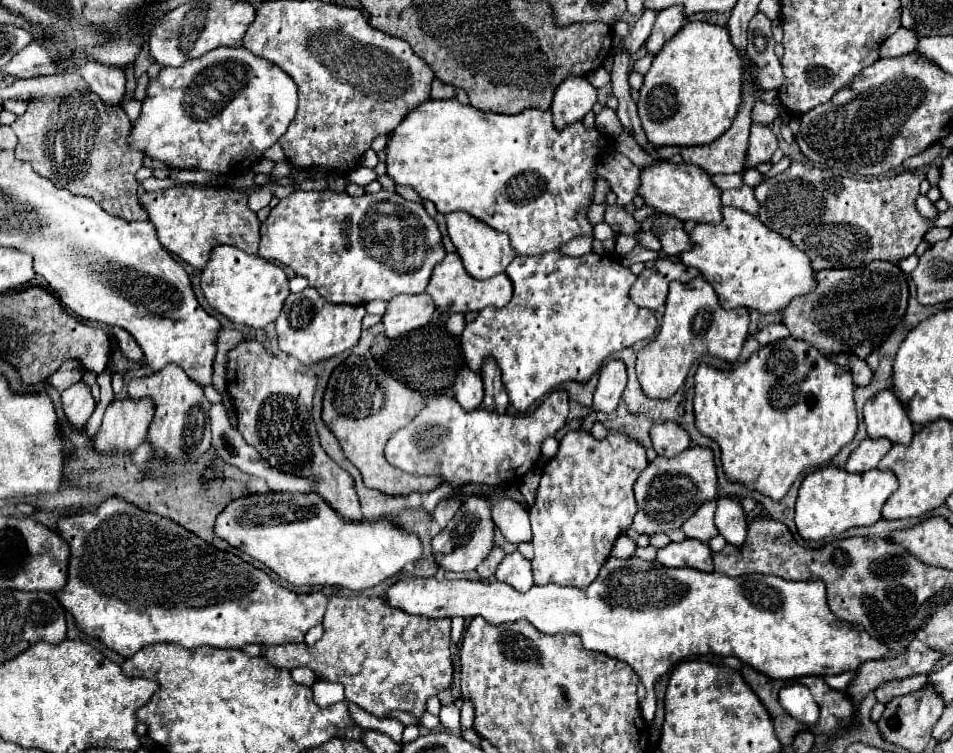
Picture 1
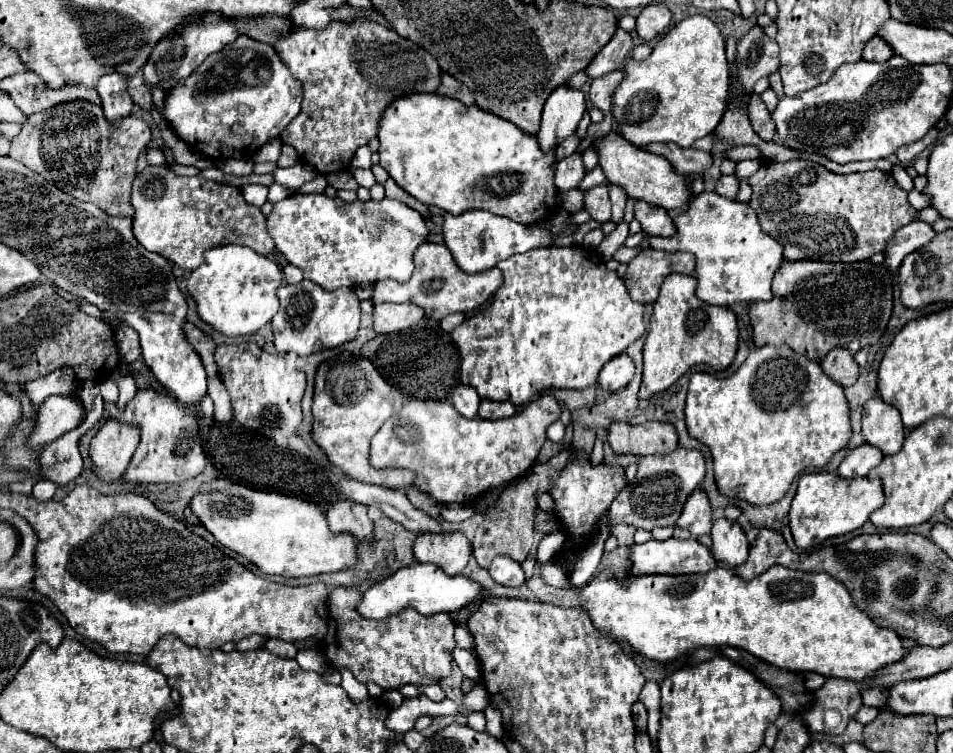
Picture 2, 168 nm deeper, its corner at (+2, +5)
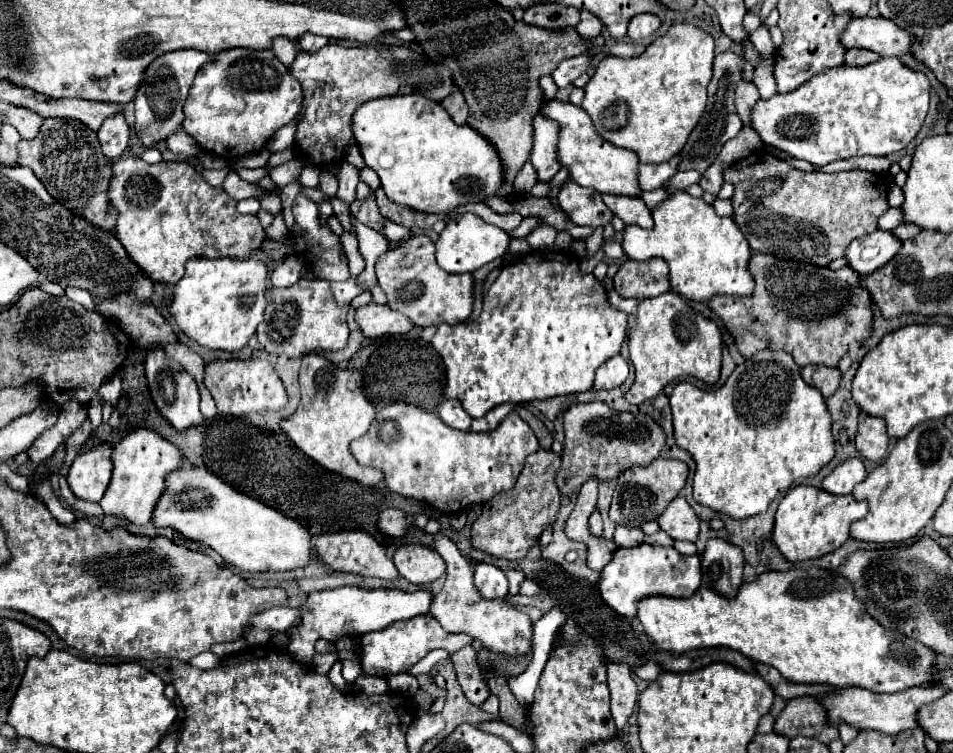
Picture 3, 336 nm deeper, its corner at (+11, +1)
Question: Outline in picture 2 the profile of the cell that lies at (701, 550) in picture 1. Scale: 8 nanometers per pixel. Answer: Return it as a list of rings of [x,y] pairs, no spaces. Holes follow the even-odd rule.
[[[650,539],[642,545],[630,547],[630,567],[628,577],[642,577],[642,575],[692,575],[692,573],[708,573],[710,569],[716,569],[718,563],[714,561],[708,547],[700,545],[696,539],[680,541],[680,539],[666,539],[656,541]]]

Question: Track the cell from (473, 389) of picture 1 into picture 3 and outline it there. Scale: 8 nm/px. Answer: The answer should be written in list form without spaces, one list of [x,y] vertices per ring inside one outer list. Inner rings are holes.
[[[447,399],[439,405],[439,417],[453,429],[459,429],[459,431],[469,431],[469,425],[471,425],[471,417],[469,413],[465,413],[461,401],[457,399]]]

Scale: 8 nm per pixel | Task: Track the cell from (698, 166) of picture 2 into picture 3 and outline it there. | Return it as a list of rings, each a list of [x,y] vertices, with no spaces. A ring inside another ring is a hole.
[[[679,155],[661,165],[639,165],[639,185],[645,191],[653,191],[669,181],[679,171]]]

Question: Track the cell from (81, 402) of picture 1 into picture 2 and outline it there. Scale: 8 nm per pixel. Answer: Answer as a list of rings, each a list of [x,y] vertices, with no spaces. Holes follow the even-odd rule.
[[[52,395],[48,397],[36,413],[34,433],[28,437],[28,447],[36,449],[38,445],[46,445],[64,433],[78,427],[82,419],[82,405],[72,397]]]

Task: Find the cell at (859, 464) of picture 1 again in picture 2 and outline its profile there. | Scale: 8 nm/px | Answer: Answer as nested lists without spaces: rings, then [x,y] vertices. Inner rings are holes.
[[[864,443],[848,453],[848,457],[838,467],[838,475],[842,479],[866,477],[868,471],[876,467],[880,461],[882,461],[882,453],[878,453],[878,449],[874,449],[872,445]]]

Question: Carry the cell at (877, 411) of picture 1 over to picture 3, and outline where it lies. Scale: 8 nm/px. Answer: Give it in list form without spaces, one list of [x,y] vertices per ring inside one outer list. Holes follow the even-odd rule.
[[[861,413],[859,417],[859,431],[857,431],[857,451],[863,459],[869,461],[883,461],[889,449],[889,435],[887,425],[879,417],[869,417]]]

